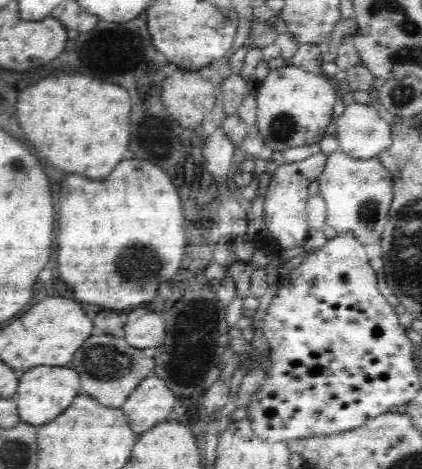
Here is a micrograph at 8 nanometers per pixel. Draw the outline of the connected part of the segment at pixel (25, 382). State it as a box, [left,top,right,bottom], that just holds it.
[16,365,79,427]

